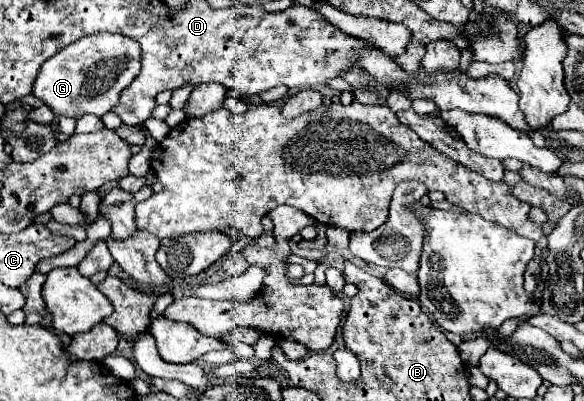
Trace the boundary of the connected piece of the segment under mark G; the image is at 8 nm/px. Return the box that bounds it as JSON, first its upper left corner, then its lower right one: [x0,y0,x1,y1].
[32,33,140,119]

